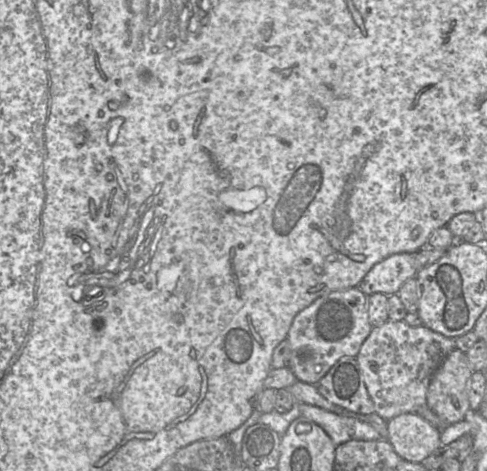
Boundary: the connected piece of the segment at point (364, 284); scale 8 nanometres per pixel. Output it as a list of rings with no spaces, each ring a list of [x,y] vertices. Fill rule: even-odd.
[[[397,253],[375,264],[364,276],[359,288],[366,294],[377,292],[386,295],[397,294],[400,287],[416,276],[416,253]]]

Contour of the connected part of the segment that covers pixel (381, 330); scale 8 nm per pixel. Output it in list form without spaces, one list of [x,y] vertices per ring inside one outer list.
[[[388,319],[374,326],[356,359],[376,413],[389,421],[403,413],[415,413],[427,404],[427,390],[433,374],[455,348],[455,338],[444,336],[424,325],[410,326],[404,320]]]

